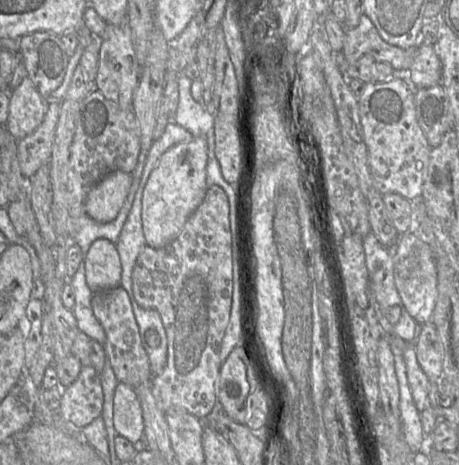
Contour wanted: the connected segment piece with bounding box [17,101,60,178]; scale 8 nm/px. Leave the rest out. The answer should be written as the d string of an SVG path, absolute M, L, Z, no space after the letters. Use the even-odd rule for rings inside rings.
M50 101L40 126L30 135L18 140L18 157L22 173L30 178L49 162L60 115L60 103Z

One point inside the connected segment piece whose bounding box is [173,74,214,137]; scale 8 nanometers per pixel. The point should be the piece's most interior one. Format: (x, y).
(190, 115)

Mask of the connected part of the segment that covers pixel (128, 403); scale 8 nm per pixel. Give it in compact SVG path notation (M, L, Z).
M118 383L113 397L113 425L118 435L131 443L143 437L144 423L140 399L136 390Z

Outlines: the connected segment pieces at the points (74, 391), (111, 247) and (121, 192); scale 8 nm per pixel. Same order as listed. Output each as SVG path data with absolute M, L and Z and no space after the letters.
M84 365L74 382L61 388L59 413L77 428L82 429L101 416L104 396L100 378L91 365Z
M96 239L84 255L86 282L93 292L113 289L120 285L122 266L116 244Z
M120 170L104 176L92 187L86 197L87 216L101 223L114 220L124 204L131 182L131 173Z

